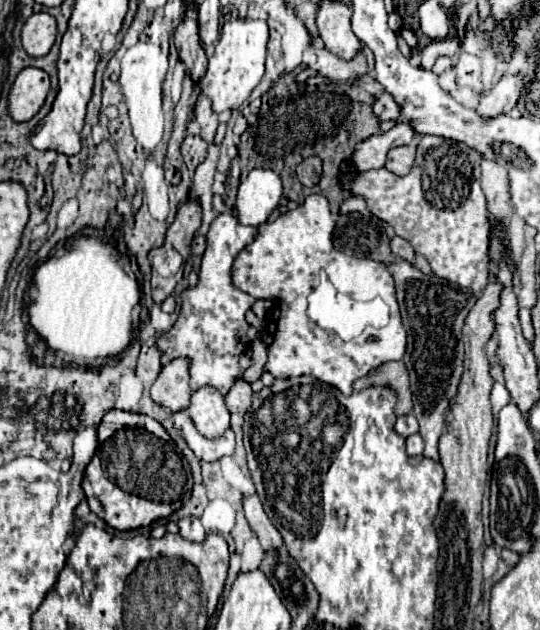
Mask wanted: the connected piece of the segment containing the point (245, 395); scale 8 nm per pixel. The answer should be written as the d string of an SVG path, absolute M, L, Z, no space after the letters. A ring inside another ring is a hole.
M240 376L238 380L234 380L234 388L230 388L230 392L226 394L226 406L230 412L238 412L238 414L246 414L246 410L252 404L252 388L250 384Z

